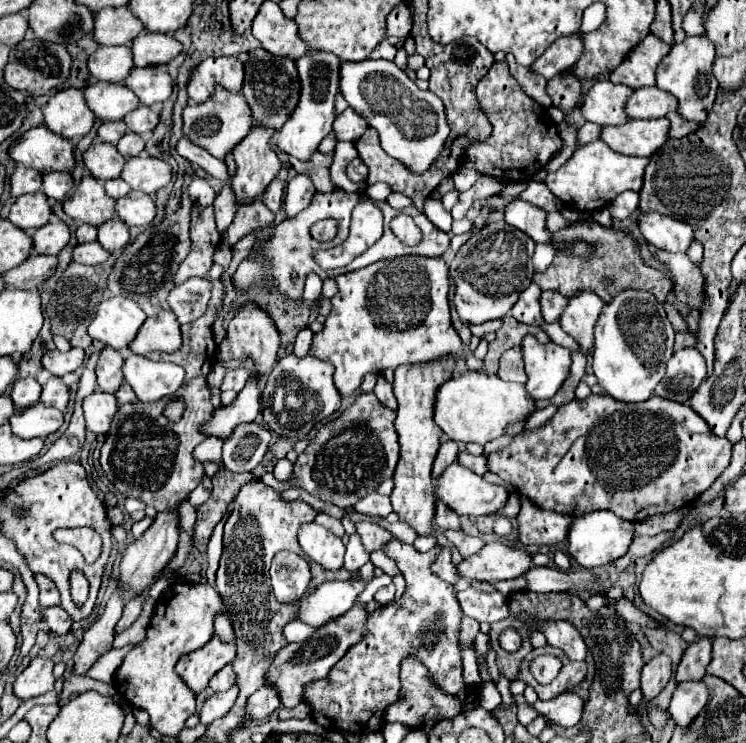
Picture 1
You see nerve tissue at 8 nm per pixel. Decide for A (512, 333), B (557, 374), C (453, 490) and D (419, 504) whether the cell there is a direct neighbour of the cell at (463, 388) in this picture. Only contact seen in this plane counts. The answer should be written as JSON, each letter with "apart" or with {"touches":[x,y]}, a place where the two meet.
{"A":{"touches":[489,373]},"B":{"touches":[528,393]},"C":"apart","D":{"touches":[434,407]}}

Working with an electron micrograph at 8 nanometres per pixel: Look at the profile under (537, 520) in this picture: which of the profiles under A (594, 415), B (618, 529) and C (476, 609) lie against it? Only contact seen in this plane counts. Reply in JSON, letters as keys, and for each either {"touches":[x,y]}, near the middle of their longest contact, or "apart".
{"A":{"touches":[545,509]},"B":{"touches":[568,531]},"C":"apart"}

